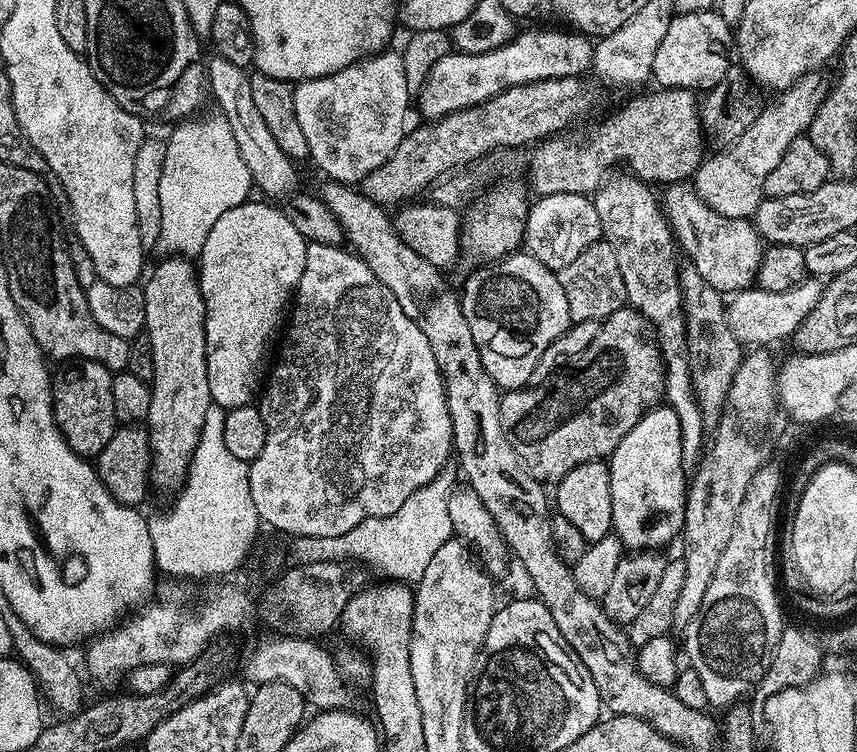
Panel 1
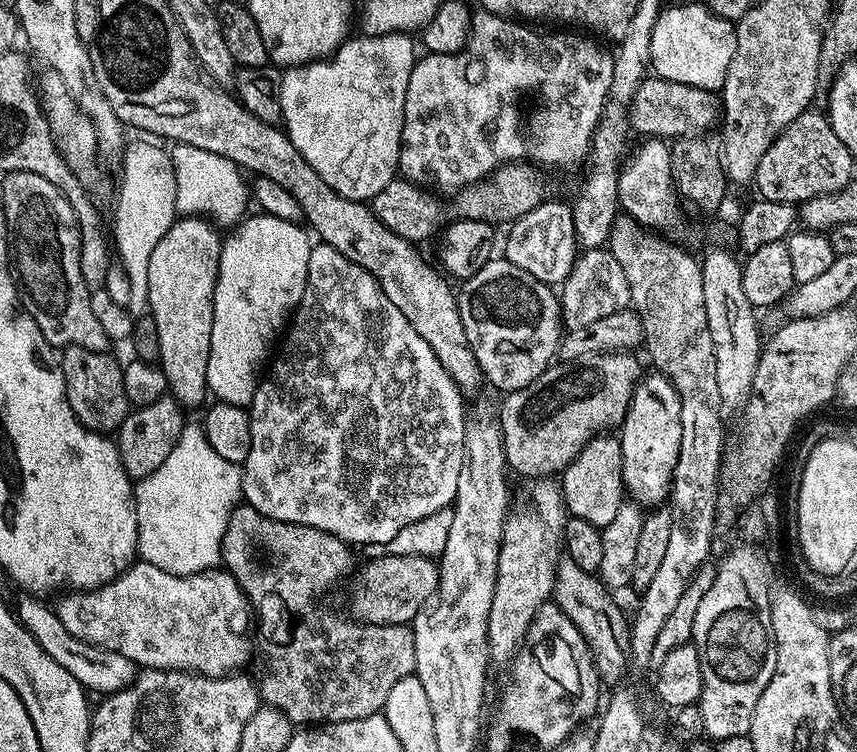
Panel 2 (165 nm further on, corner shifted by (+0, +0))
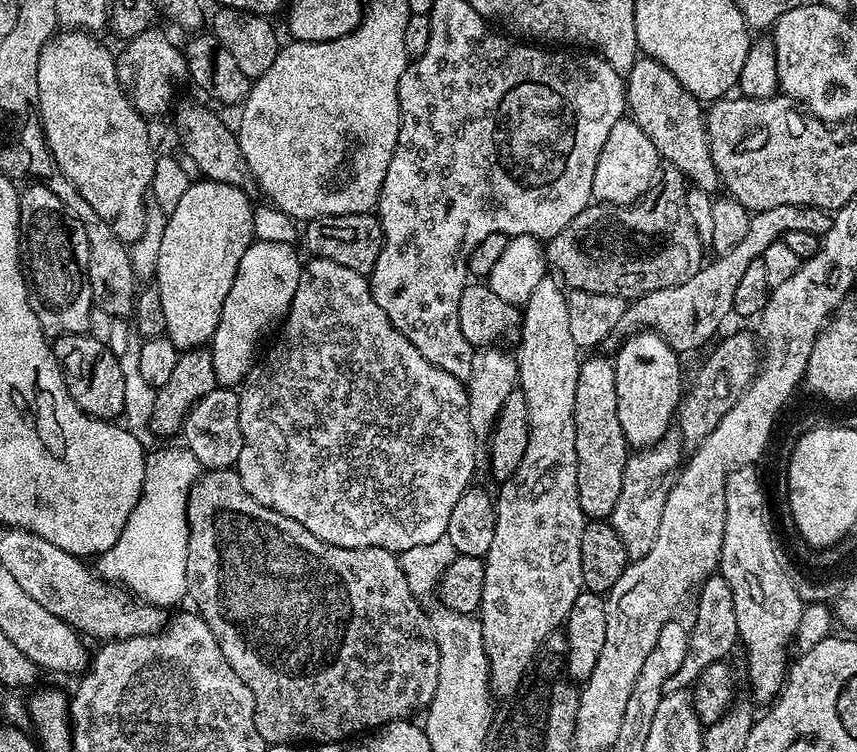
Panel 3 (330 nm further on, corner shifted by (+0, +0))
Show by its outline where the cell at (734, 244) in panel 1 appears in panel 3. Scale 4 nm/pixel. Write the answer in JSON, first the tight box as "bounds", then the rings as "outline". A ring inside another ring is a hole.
{"bounds":[592,118,658,204],"outline":[[[631,118],[614,122],[614,130],[610,130],[606,146],[602,146],[602,154],[598,154],[598,162],[594,166],[592,200],[601,204],[635,204],[653,187],[658,176],[656,163],[658,157],[654,142],[642,134],[640,127]]]}

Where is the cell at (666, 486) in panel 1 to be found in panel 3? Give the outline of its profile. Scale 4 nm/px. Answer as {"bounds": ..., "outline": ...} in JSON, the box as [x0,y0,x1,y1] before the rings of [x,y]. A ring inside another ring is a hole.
{"bounds":[614,330,682,450],"outline":[[[641,330],[637,332],[636,335],[627,337],[621,344],[624,345],[621,346],[620,353],[618,353],[617,356],[614,356],[614,363],[616,366],[616,393],[618,394],[618,422],[622,422],[622,434],[626,434],[626,442],[629,446],[636,450],[643,450],[645,448],[651,448],[652,445],[657,444],[659,440],[663,440],[665,436],[669,435],[670,428],[668,428],[668,423],[673,423],[682,399],[682,384],[680,388],[681,357],[662,337],[660,337],[658,333],[647,330]]]}

